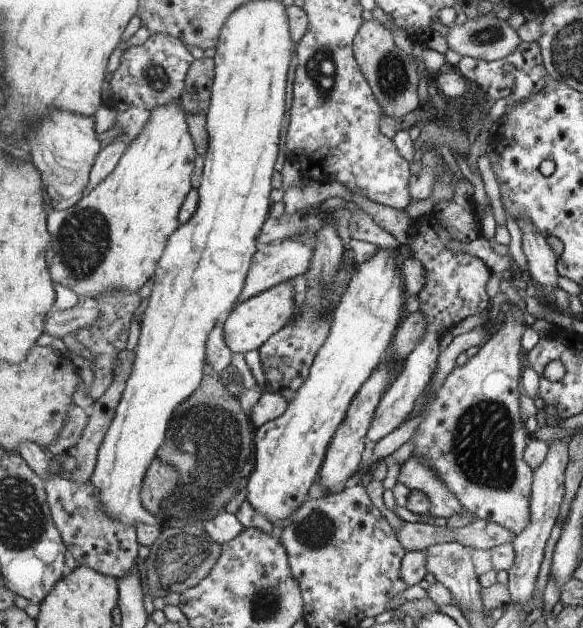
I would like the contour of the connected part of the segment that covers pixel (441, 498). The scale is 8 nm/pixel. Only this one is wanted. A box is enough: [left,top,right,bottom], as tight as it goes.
[394,455,465,523]

